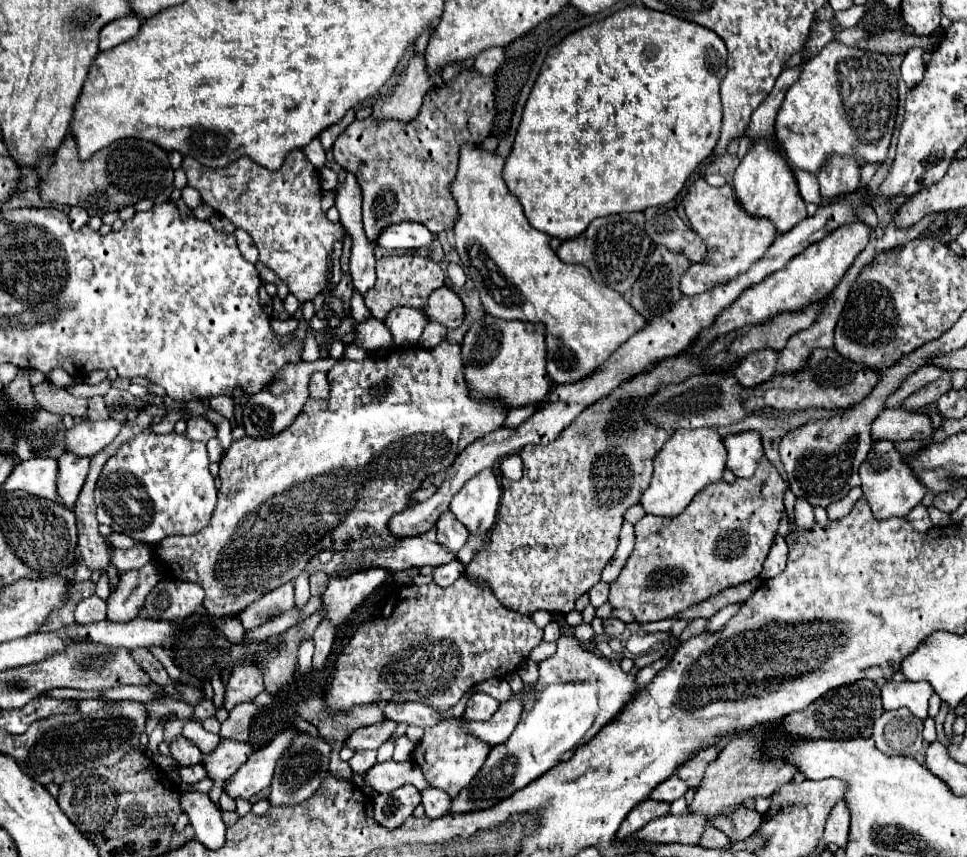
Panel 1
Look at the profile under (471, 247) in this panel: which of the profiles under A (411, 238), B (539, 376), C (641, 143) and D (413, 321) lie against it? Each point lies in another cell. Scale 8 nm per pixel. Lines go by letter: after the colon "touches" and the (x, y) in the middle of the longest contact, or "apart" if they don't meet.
A: apart
B: touches (544, 337)
C: touches (521, 204)
D: apart

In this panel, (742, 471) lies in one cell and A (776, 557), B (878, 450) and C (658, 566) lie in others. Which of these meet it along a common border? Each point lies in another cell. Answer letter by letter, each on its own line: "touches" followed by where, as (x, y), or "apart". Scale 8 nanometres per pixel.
A: apart
B: apart
C: touches (754, 471)

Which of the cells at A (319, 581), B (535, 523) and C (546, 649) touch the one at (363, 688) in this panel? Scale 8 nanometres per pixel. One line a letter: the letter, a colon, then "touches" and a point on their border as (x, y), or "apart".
A: apart
B: touches (508, 607)
C: touches (533, 648)

